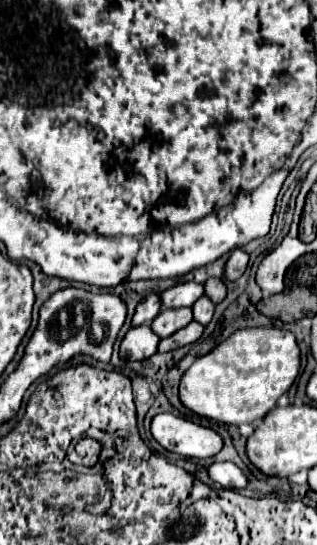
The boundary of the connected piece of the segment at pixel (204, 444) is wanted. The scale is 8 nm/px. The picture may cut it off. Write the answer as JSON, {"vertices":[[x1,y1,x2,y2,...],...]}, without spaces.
{"vertices":[[160,413,150,423,152,437,166,449,186,457,206,459,222,449,222,437,202,425,172,413]]}

